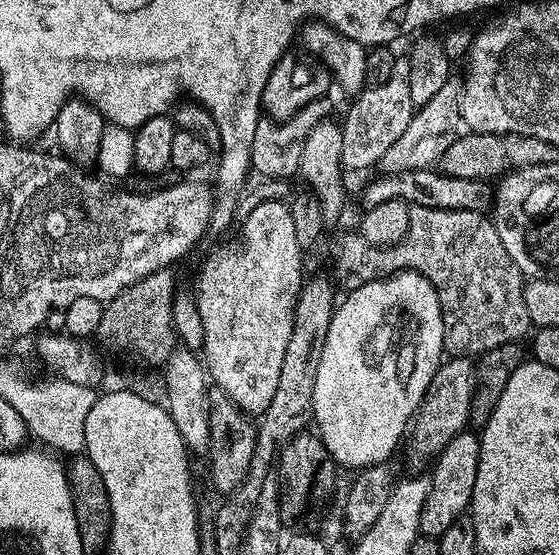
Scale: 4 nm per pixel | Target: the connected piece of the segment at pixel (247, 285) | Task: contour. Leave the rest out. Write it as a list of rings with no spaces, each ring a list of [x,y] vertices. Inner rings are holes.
[[[263,200],[254,203],[254,208],[245,216],[241,224],[241,237],[234,244],[225,244],[217,248],[205,260],[201,268],[201,277],[197,280],[197,316],[201,319],[201,328],[205,331],[205,352],[203,360],[207,365],[208,375],[216,387],[221,388],[244,412],[260,414],[271,406],[275,390],[279,387],[279,370],[283,370],[283,354],[287,354],[287,342],[293,329],[293,308],[297,305],[297,296],[301,293],[303,275],[301,276],[301,255],[303,249],[295,238],[295,225],[291,219],[291,210],[285,200]]]

